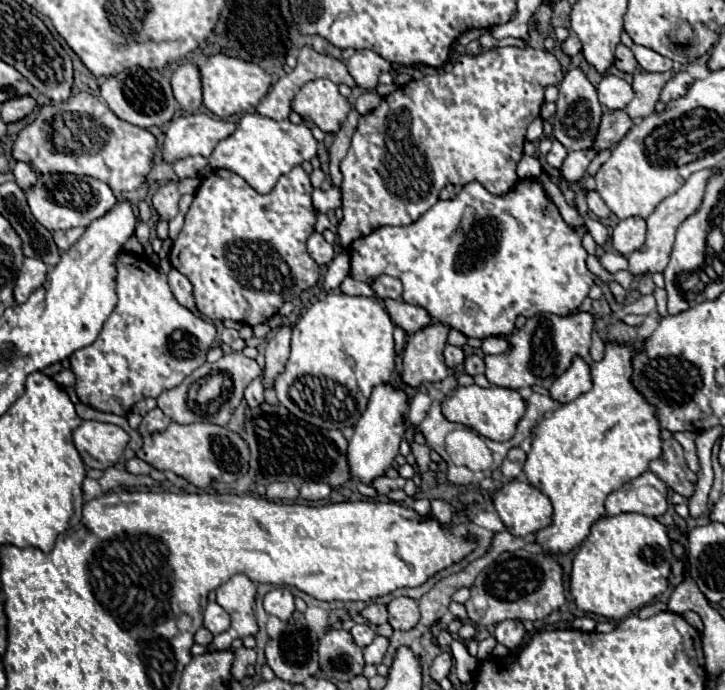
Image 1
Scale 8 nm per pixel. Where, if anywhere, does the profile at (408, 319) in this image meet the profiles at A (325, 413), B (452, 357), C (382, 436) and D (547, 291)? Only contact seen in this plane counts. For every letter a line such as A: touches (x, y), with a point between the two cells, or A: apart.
A: touches (389, 315)
B: apart
C: apart
D: touches (420, 306)

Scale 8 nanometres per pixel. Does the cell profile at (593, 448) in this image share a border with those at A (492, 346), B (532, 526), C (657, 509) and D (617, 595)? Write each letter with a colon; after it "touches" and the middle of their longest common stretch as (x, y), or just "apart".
A: apart
B: touches (549, 501)
C: touches (620, 487)
D: touches (589, 531)

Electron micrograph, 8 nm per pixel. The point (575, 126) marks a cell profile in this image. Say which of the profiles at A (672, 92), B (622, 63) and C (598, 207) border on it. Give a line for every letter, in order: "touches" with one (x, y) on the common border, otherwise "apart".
A: apart
B: apart
C: apart

